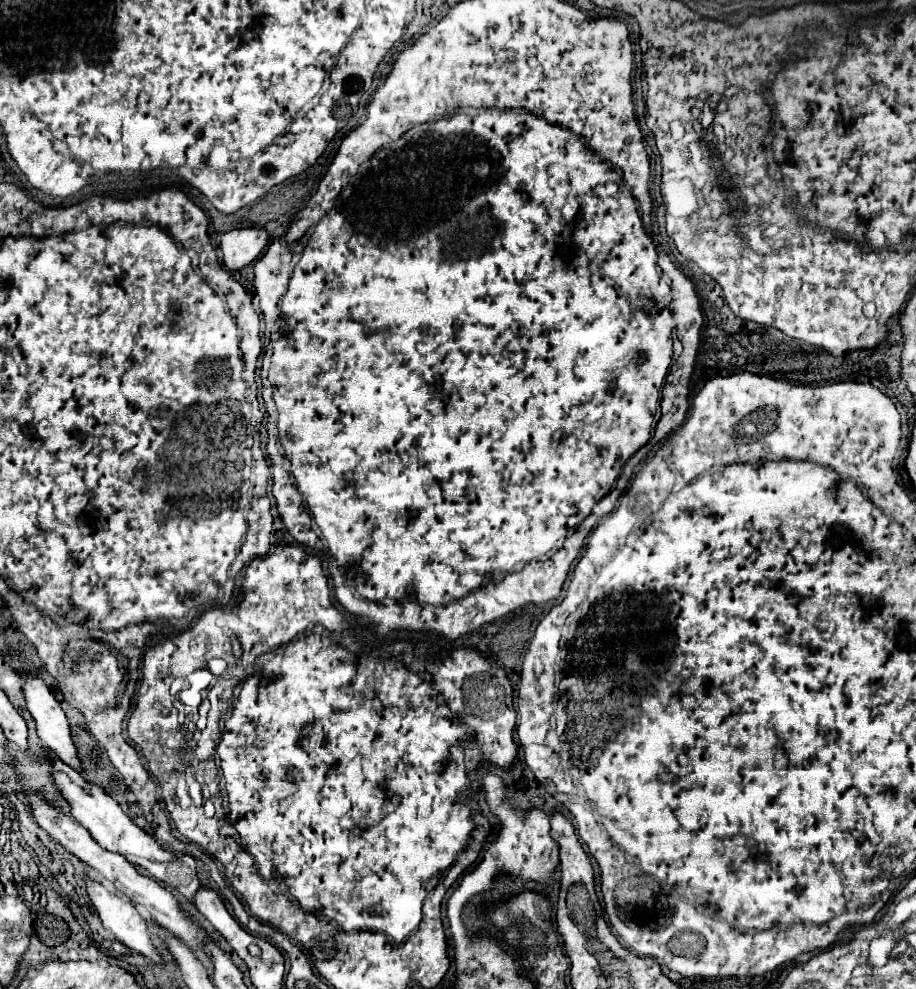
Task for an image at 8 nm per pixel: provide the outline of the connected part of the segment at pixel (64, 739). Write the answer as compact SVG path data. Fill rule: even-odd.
M25 672L23 692L27 700L27 710L35 718L39 738L45 742L45 746L57 752L57 756L67 766L81 770L81 762L69 734L67 716L55 696L49 692L47 684L37 676L37 672Z

